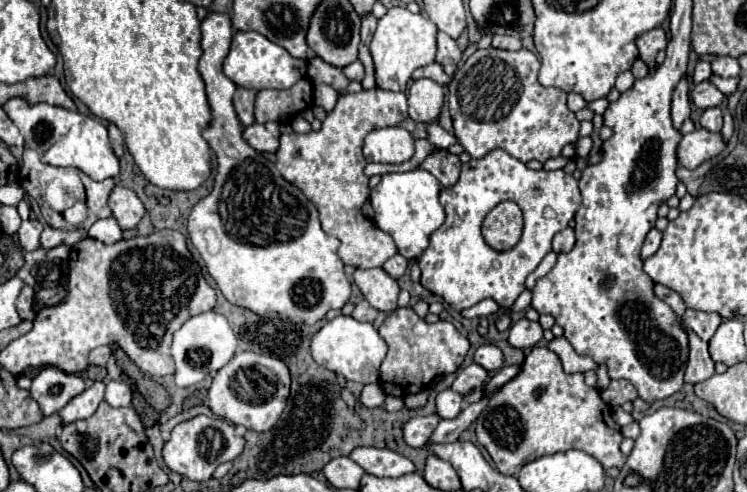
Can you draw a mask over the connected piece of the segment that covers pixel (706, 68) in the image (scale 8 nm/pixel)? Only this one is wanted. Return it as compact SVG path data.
M700 60L700 62L696 64L696 68L694 68L692 80L694 80L694 84L700 84L700 82L708 80L710 74L712 74L712 70L710 70L710 62L708 62L708 60Z

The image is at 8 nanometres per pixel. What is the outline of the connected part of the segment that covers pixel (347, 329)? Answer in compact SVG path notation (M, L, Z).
M338 316L326 322L312 338L310 344L312 358L316 364L342 374L346 380L360 382L360 384L374 384L380 380L380 364L388 352L386 342L380 338L378 330L368 322L356 322L352 316Z

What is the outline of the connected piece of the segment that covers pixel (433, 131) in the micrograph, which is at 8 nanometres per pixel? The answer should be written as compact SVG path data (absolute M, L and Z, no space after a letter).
M436 123L428 124L427 126L428 137L427 140L438 148L447 149L452 144L457 142L454 134L445 131L440 125Z

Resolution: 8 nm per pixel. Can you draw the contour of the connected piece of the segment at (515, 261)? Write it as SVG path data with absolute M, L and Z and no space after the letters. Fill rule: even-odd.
M492 150L480 160L470 160L466 164L462 164L462 174L460 174L456 186L442 188L440 204L446 210L446 222L442 228L438 228L432 234L430 246L418 258L418 264L422 270L420 284L424 288L428 288L432 294L442 296L458 312L464 308L470 308L486 298L492 298L500 308L510 308L516 302L516 298L526 290L526 286L524 286L526 276L530 272L534 272L536 266L542 262L542 258L552 250L554 234L564 230L568 226L568 222L576 216L580 202L582 202L582 196L578 190L578 182L574 180L572 174L566 174L564 170L554 170L554 172L530 170L526 164L508 156L504 150ZM504 200L512 200L520 206L520 210L524 214L524 228L522 228L522 238L514 248L510 248L506 252L498 252L484 242L482 220L496 204L500 204Z

